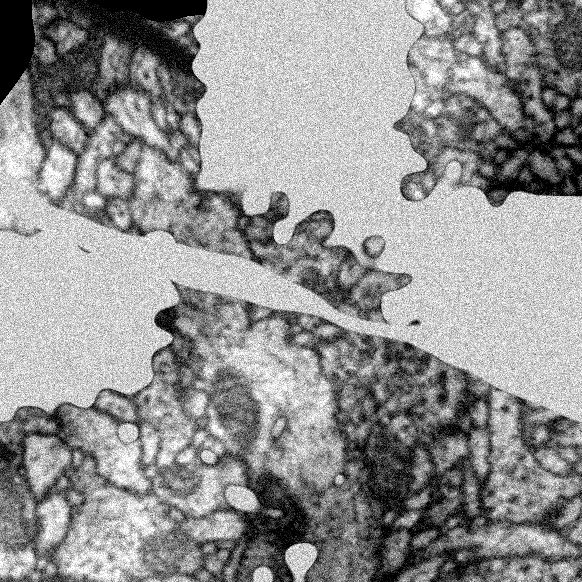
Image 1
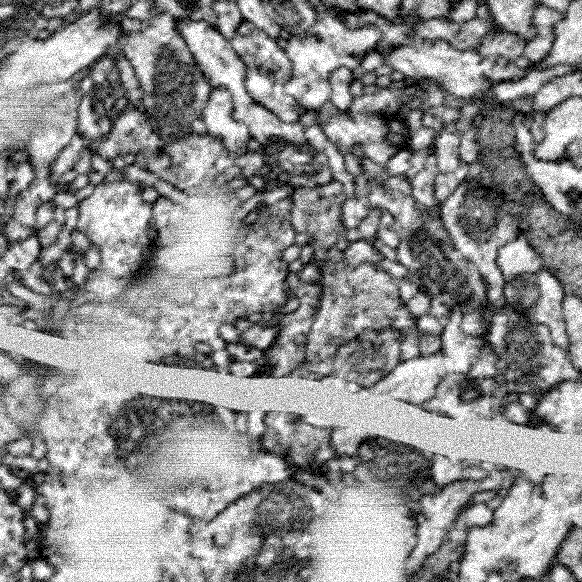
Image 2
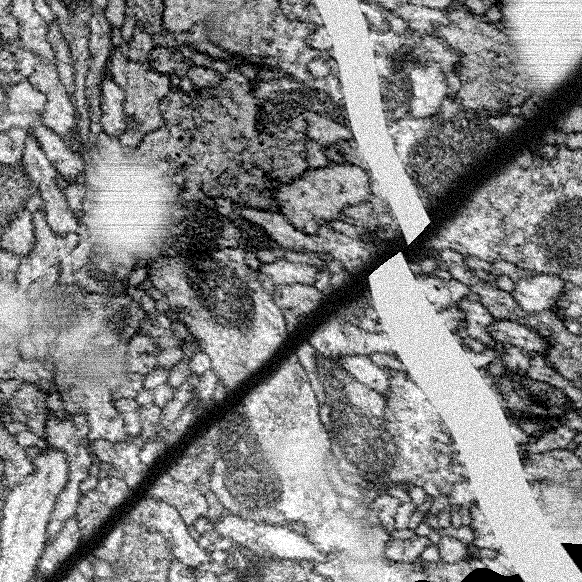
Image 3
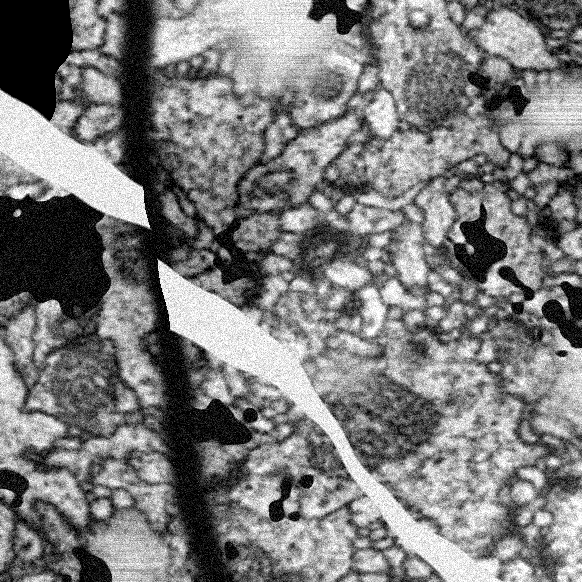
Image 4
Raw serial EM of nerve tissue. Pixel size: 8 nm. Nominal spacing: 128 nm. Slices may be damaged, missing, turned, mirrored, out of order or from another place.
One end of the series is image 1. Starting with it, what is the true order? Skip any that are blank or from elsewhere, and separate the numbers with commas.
1, 3, 4, 2

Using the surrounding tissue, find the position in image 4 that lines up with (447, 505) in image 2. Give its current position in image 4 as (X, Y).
(147, 505)

